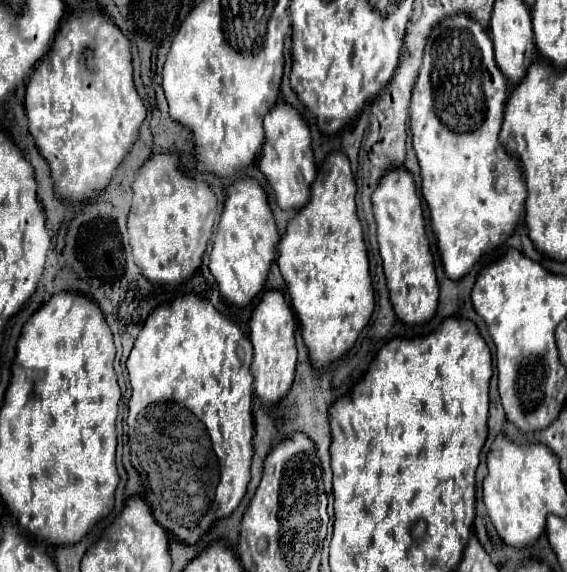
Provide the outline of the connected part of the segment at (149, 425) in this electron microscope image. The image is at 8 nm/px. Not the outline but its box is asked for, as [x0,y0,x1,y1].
[127,294,253,542]

